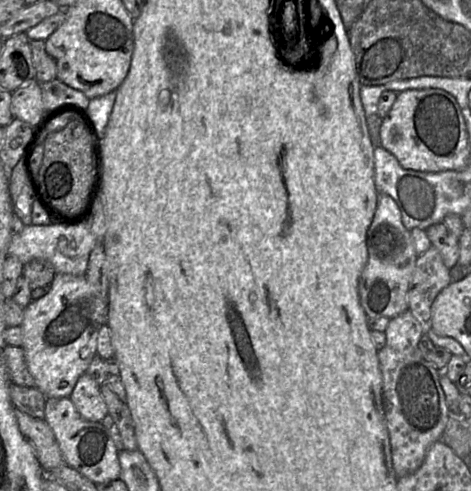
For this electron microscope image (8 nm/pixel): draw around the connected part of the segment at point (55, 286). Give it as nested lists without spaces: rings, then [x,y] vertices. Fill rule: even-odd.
[[[56,274],[48,294],[28,304],[21,324],[21,347],[35,388],[46,399],[71,395],[78,379],[86,374],[97,355],[98,334],[107,321],[108,295],[106,299],[85,275]]]

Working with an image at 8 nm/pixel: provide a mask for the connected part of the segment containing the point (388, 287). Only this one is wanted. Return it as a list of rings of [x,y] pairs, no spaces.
[[[378,194],[373,221],[367,233],[368,261],[358,283],[360,303],[368,317],[394,318],[409,309],[407,292],[418,254],[411,233],[402,223],[397,203],[386,194]]]

